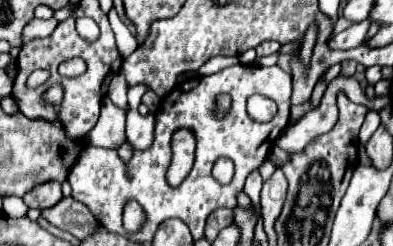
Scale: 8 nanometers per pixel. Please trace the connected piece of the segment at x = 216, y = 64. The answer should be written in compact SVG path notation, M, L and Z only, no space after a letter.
M219 55L219 57L209 59L209 61L199 69L199 75L213 75L213 73L219 73L219 71L223 71L223 69L227 69L227 67L233 67L233 65L239 65L239 59L237 59L237 57L223 57L223 55Z

